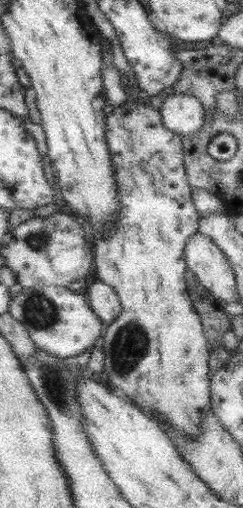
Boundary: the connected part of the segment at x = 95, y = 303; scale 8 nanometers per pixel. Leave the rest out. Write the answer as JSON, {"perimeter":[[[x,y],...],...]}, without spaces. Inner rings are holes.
{"perimeter":[[[98,281],[88,287],[88,301],[92,305],[94,312],[101,317],[107,325],[119,319],[124,307],[118,291],[106,282]]]}

